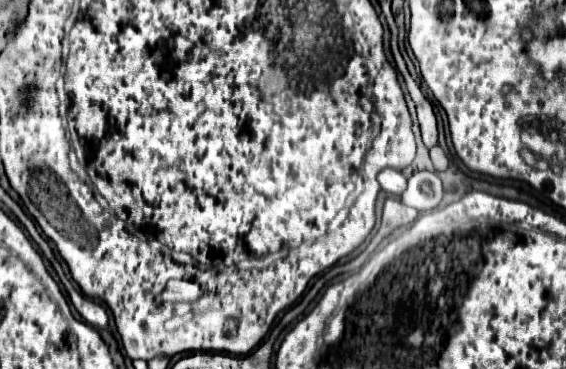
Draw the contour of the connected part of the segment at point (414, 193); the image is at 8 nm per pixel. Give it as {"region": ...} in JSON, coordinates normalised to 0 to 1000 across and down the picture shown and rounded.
{"region":[[[735,466],[721,482],[721,509],[710,526],[710,547],[749,575],[763,569],[781,542],[781,493],[770,466]]]}

